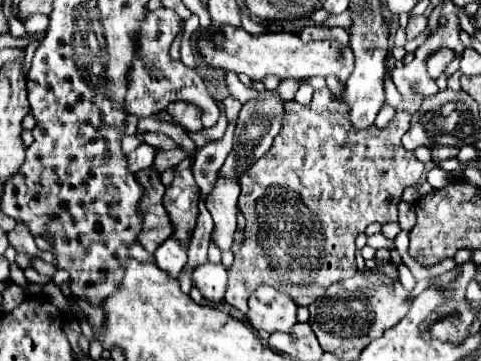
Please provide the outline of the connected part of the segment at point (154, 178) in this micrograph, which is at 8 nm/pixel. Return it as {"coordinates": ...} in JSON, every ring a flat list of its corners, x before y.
{"coordinates":[[155,167,141,169,137,173,137,181,145,187,145,195,141,201,141,211,143,211,143,229,137,237,137,241,149,251,155,253,155,249,169,237,173,235,171,221,167,219,167,213,163,209,163,195,165,187,161,185,159,171]]}

